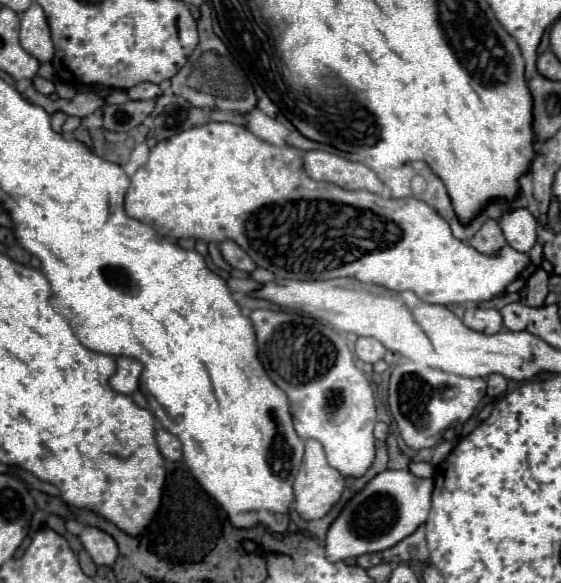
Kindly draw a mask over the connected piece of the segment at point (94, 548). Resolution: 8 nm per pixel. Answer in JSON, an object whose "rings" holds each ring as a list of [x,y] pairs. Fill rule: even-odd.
{"rings":[[[85,528],[79,534],[79,540],[97,566],[113,566],[115,564],[119,552],[117,552],[115,540],[109,534],[105,534],[97,528]]]}

